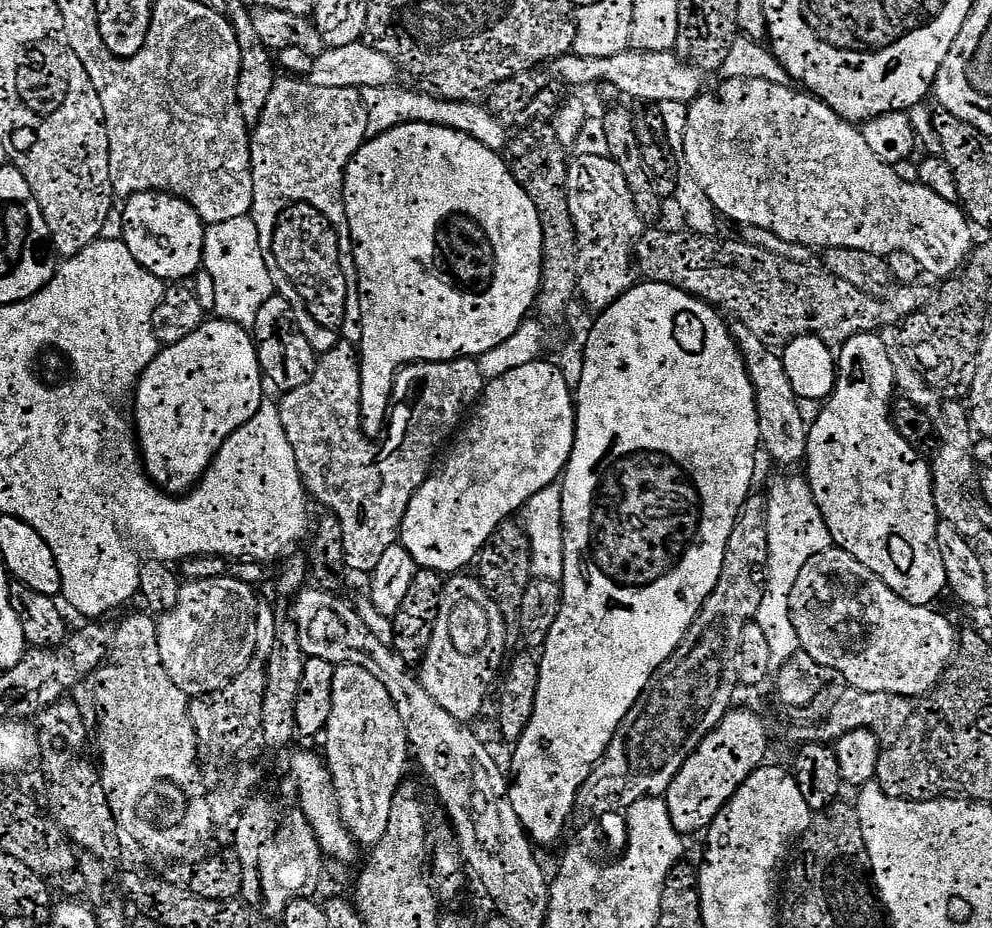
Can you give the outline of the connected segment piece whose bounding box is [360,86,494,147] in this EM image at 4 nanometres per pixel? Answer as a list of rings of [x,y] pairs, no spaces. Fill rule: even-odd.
[[[364,87],[360,89],[367,110],[367,134],[369,139],[380,136],[399,125],[412,123],[444,125],[447,128],[458,129],[459,132],[469,133],[476,141],[491,147],[492,125],[494,119],[487,107],[475,101],[441,100],[439,97],[425,92],[410,92],[396,90],[396,87]]]

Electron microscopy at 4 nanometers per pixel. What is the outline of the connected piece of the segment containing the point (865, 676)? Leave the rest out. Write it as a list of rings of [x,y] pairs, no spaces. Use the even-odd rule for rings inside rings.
[[[835,546],[826,552],[818,553],[814,558],[810,558],[810,562],[806,562],[806,566],[802,566],[802,574],[798,574],[798,582],[794,582],[794,594],[790,594],[790,614],[794,618],[794,630],[798,630],[803,655],[808,655],[814,663],[821,664],[824,668],[833,668],[834,671],[841,672],[845,680],[843,683],[849,688],[868,692],[889,692],[892,695],[913,698],[929,695],[935,689],[936,685],[940,683],[940,677],[952,663],[954,653],[958,648],[958,632],[956,636],[951,622],[942,613],[932,611],[936,610],[911,604],[898,594],[894,594],[894,590],[890,590],[890,586],[886,586],[886,582],[882,582],[882,578],[878,578],[873,572],[866,570],[866,566],[862,566],[862,562],[858,562],[850,554],[841,552]]]

